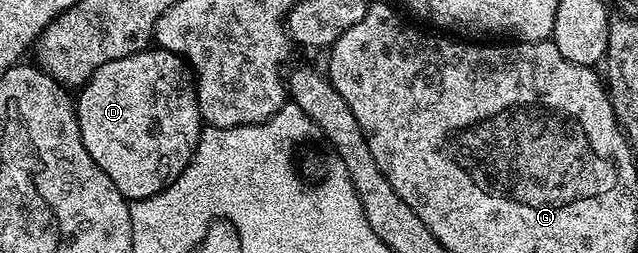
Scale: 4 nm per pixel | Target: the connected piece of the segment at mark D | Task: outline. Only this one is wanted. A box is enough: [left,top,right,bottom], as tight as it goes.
[75,47,205,202]

